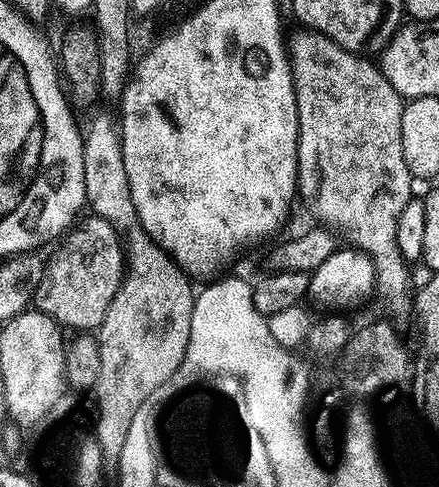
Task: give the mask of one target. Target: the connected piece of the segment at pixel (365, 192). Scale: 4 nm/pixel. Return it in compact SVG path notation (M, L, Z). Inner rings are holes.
M307 28L304 33L289 34L288 37L288 56L290 58L290 74L294 80L294 95L296 99L296 111L298 112L298 188L297 196L306 204L306 209L315 217L319 226L325 227L330 233L341 236L347 246L353 247L362 254L366 254L374 268L374 283L376 293L379 297L390 304L390 309L394 313L411 312L412 309L412 289L410 293L410 269L411 266L404 259L404 255L400 251L400 247L396 243L396 223L400 219L400 211L404 211L404 207L412 200L410 193L410 184L412 178L408 171L408 163L404 163L404 147L400 143L400 115L404 98L396 91L396 87L392 87L392 83L388 83L386 76L382 74L381 68L377 64L374 65L364 58L358 57L357 52L340 47L331 37L326 37L322 33L318 33L315 29Z

